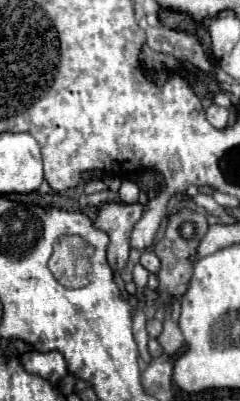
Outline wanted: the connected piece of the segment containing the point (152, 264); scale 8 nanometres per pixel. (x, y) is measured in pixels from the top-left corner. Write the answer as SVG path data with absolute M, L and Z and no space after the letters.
M143 251L139 263L141 263L149 273L157 273L157 271L159 271L159 259L157 259L157 255L155 255L153 251Z

